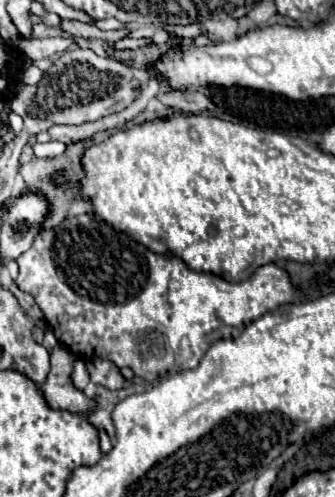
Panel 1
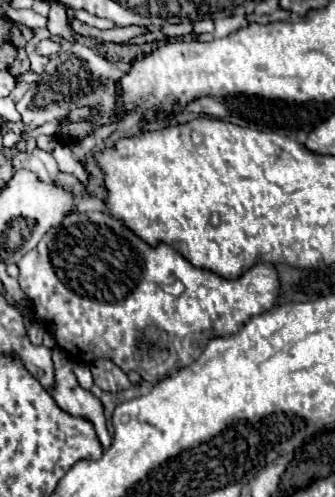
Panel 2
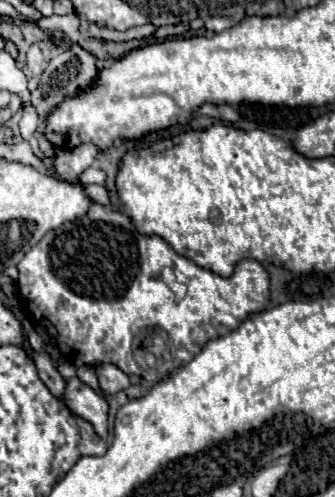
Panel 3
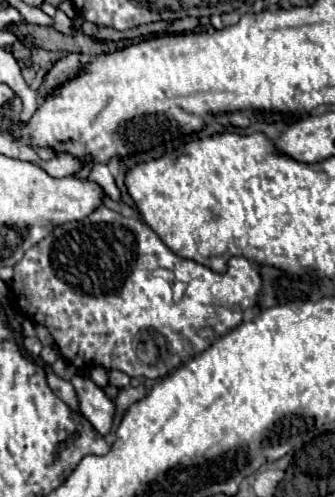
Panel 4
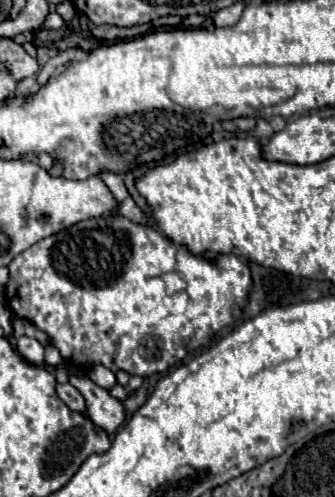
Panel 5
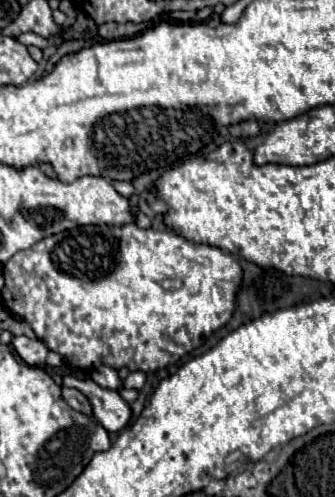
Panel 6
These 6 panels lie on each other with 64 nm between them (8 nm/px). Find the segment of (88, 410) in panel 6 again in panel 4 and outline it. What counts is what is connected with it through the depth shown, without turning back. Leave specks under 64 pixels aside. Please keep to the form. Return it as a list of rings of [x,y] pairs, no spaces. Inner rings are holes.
[[[46,368],[48,370],[48,384],[50,384],[50,388],[52,388],[52,392],[60,398],[60,400],[64,400],[72,410],[78,410],[78,396],[76,396],[76,390],[74,390],[74,386],[70,384],[70,382],[66,382],[66,380],[62,380],[62,378],[58,378],[50,368]]]

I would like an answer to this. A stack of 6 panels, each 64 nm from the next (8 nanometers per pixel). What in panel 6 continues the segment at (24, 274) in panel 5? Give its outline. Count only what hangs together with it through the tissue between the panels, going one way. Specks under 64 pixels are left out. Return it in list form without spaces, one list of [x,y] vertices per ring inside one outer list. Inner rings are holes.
[[[136,224],[80,226],[52,234],[32,248],[14,254],[2,270],[6,280],[2,302],[6,310],[24,320],[48,350],[52,348],[68,366],[80,370],[94,370],[102,364],[114,370],[128,368],[130,372],[166,368],[170,362],[202,346],[214,330],[230,320],[236,306],[236,284],[240,284],[240,264],[232,254],[216,246],[194,244],[170,230],[142,230]],[[154,264],[164,268],[156,270]],[[154,276],[182,280],[166,279],[160,286]]]

